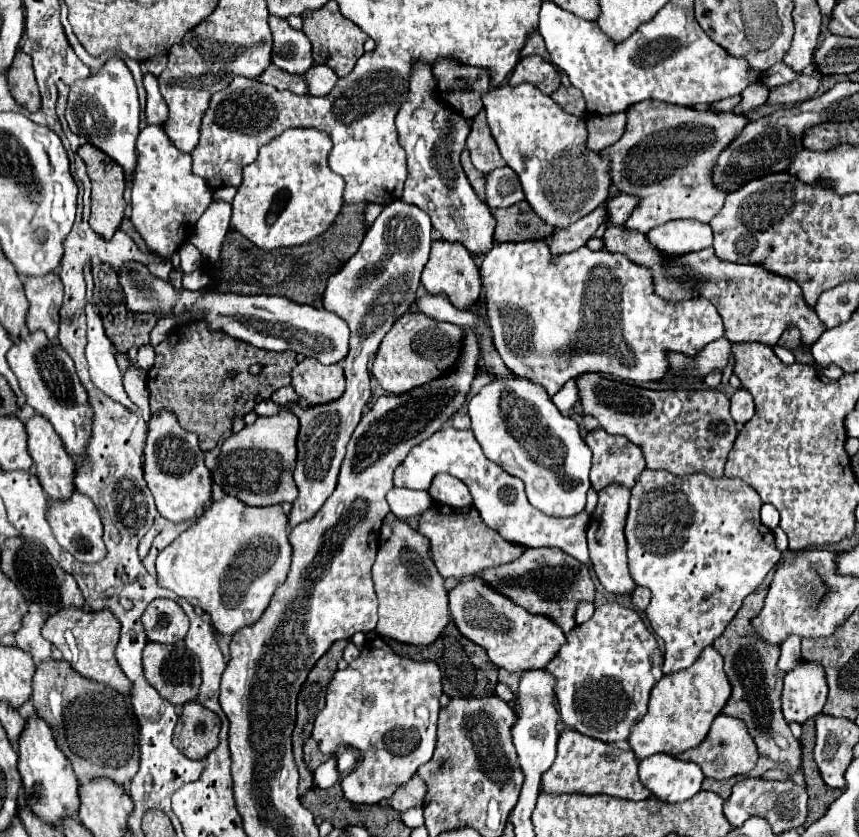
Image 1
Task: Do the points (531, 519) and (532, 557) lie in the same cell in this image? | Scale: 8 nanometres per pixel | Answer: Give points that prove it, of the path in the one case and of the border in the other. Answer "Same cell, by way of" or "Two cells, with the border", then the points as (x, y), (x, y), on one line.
Two cells, with the border (526, 549), (542, 547), (560, 548), (569, 556), (572, 556), (573, 558), (579, 560), (579, 562), (583, 562), (583, 564), (587, 565)

